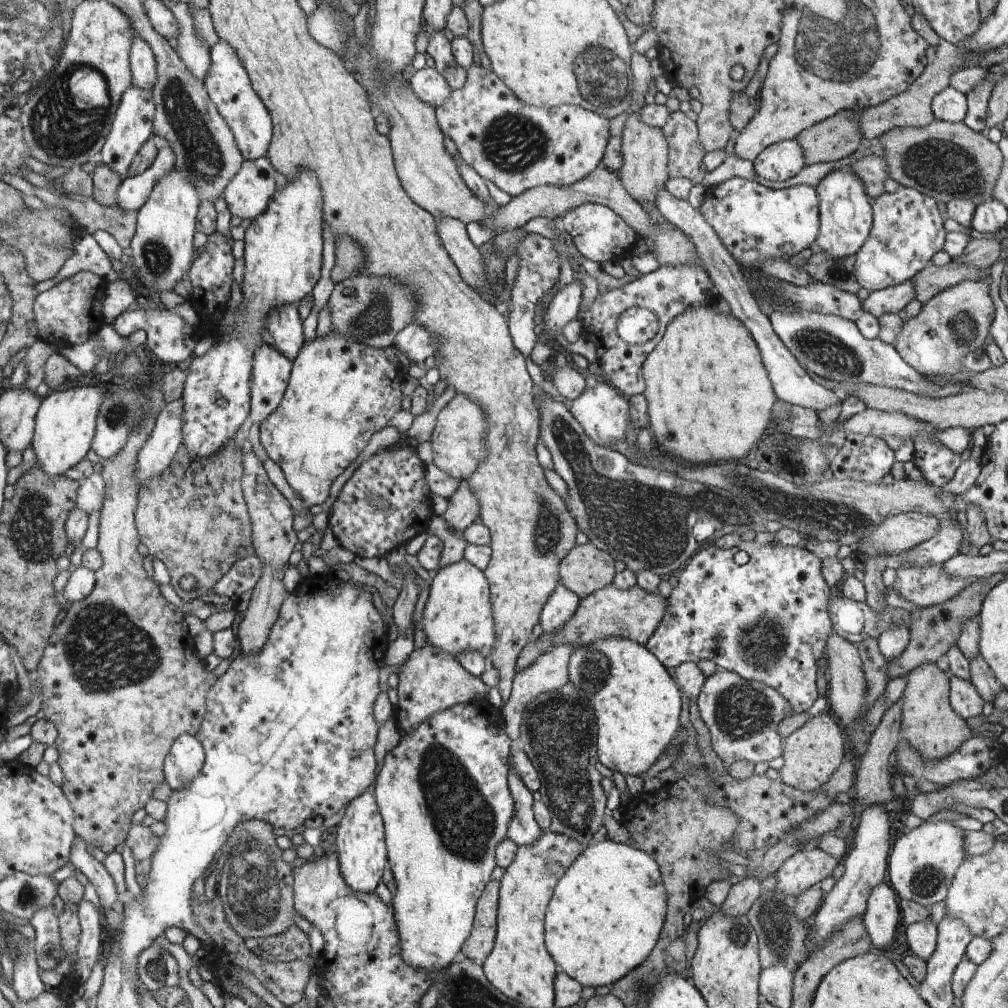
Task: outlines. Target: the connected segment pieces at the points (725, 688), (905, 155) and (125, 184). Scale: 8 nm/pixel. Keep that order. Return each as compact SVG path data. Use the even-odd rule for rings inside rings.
M718 667L706 678L696 703L700 717L710 730L712 748L726 767L740 760L750 760L755 764L770 762L783 755L784 739L778 733L778 724L786 716L792 716L794 710L776 689Z
M934 119L928 126L924 126L924 128L916 128L916 127L896 127L888 132L882 134L878 138L880 140L880 144L882 144L882 148L884 148L884 158L888 164L888 168L890 168L890 177L896 182L899 182L900 185L905 187L910 187L918 190L920 194L924 194L924 196L929 196L933 198L937 203L948 204L951 198L954 197L962 197L962 196L971 196L976 197L978 202L987 197L992 197L991 192L993 190L993 186L996 186L996 182L998 182L998 176L1000 176L1000 170L1002 170L1002 162L1004 162L1002 158L1002 154L1000 152L999 144L996 144L990 139L988 139L986 132L978 132L968 128L963 121L957 123L946 122L940 119Z
M164 146L158 151L154 162L142 174L123 179L116 192L116 208L137 214L150 198L159 180L174 170L175 162L174 152L168 146Z

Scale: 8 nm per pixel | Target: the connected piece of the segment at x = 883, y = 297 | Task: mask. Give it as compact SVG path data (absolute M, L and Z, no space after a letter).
M912 279L902 284L872 291L869 296L861 302L864 312L872 314L879 319L884 314L903 312L904 307L914 298L914 282Z

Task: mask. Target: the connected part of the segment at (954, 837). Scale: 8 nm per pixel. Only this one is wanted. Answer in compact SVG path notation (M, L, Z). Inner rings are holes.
M946 820L924 821L920 826L905 831L894 842L887 866L887 881L895 890L898 899L904 898L929 909L936 902L945 900L956 871L968 857L964 844L964 830L958 828L954 822Z

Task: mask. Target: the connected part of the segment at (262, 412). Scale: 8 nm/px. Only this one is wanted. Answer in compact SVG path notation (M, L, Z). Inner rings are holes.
M267 343L256 348L252 358L252 416L250 423L269 418L283 400L294 362Z

